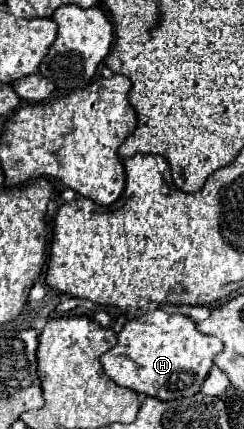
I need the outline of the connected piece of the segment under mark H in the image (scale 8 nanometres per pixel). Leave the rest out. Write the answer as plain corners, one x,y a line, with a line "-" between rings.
154,310
146,312
138,320
128,320
118,334
118,344
108,350
100,362
104,372
118,386
132,388
138,394
142,392
146,396
158,396
160,400
176,400
200,392
200,386
222,348
224,344
214,336
202,334
190,316

